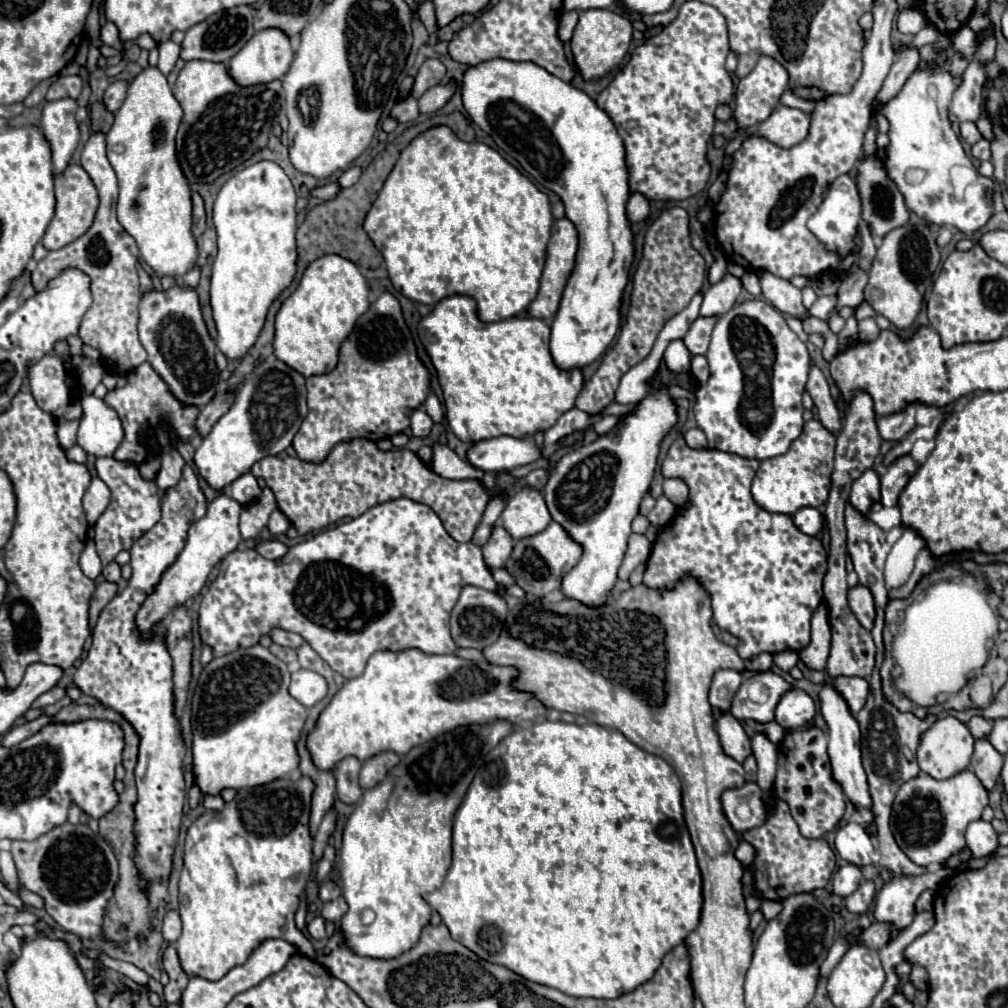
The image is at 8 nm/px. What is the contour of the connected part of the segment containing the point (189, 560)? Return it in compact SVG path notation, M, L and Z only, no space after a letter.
M218 494L212 502L208 502L206 514L190 526L186 546L180 552L178 560L162 574L158 588L146 598L146 602L142 604L142 608L136 616L136 624L144 636L150 636L152 626L158 620L164 620L168 616L168 612L174 608L174 604L186 604L188 598L196 596L200 592L200 588L206 584L210 570L240 544L240 540L242 540L240 530L238 530L240 510L242 510L242 506L226 494Z

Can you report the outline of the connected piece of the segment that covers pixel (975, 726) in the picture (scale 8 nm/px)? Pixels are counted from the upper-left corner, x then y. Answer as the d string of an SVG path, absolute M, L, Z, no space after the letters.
M972 716L968 722L968 728L970 728L974 738L988 738L988 734L992 730L992 722L982 718L982 716Z

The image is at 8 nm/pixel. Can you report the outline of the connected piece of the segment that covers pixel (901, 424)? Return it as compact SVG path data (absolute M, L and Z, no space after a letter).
M908 404L902 412L894 412L888 416L882 416L878 420L878 430L884 440L902 440L914 426L914 414L916 414L918 404Z

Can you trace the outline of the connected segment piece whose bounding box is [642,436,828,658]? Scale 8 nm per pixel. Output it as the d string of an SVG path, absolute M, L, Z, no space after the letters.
M676 438L662 462L664 478L680 478L688 486L688 508L674 514L674 518L660 528L646 562L642 584L654 590L672 590L684 576L696 578L708 592L712 604L712 622L740 640L737 652L742 658L760 652L800 652L810 642L810 618L814 608L822 602L822 580L826 574L828 554L820 540L800 532L792 518L786 514L772 514L760 508L752 494L750 484L760 462L742 458L722 450L692 450L684 438Z

